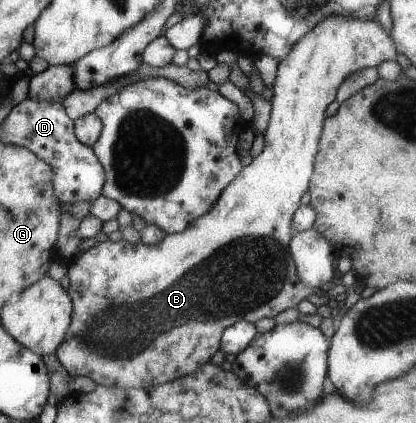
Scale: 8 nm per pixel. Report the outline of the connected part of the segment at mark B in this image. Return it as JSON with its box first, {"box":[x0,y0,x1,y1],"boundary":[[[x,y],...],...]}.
{"box":[57,16,399,389],"boundary":[[[329,16],[312,28],[307,35],[304,35],[293,46],[290,54],[277,65],[274,91],[270,101],[271,113],[267,128],[263,133],[265,144],[262,153],[254,159],[248,160],[245,170],[229,184],[229,187],[225,188],[225,191],[222,191],[221,198],[214,203],[209,213],[202,215],[183,233],[168,234],[156,246],[142,243],[130,245],[124,239],[117,243],[107,240],[103,243],[96,243],[94,247],[84,251],[76,263],[68,266],[71,281],[69,293],[73,297],[75,313],[66,342],[62,343],[57,355],[70,374],[74,378],[90,377],[98,384],[109,387],[117,386],[121,389],[158,386],[182,378],[184,375],[194,374],[198,367],[206,366],[206,363],[211,361],[211,357],[221,349],[221,339],[224,337],[225,331],[230,326],[234,326],[234,323],[245,320],[255,324],[262,318],[275,318],[281,311],[297,307],[300,301],[306,299],[310,293],[314,293],[314,289],[301,281],[289,243],[294,236],[292,233],[293,215],[300,209],[300,199],[309,189],[309,183],[312,181],[316,169],[316,155],[320,149],[321,135],[325,125],[324,111],[336,99],[338,87],[351,73],[361,70],[363,67],[378,67],[384,61],[396,61],[396,55],[399,55],[399,52],[392,37],[388,37],[388,33],[384,33],[380,23],[374,19],[362,20],[353,16]]]}

